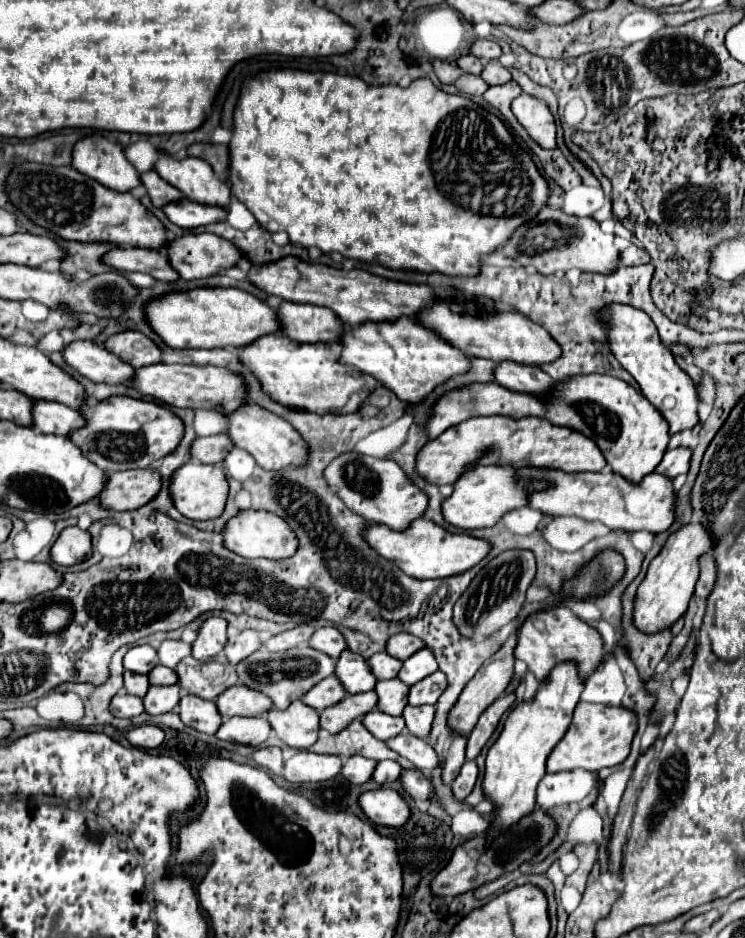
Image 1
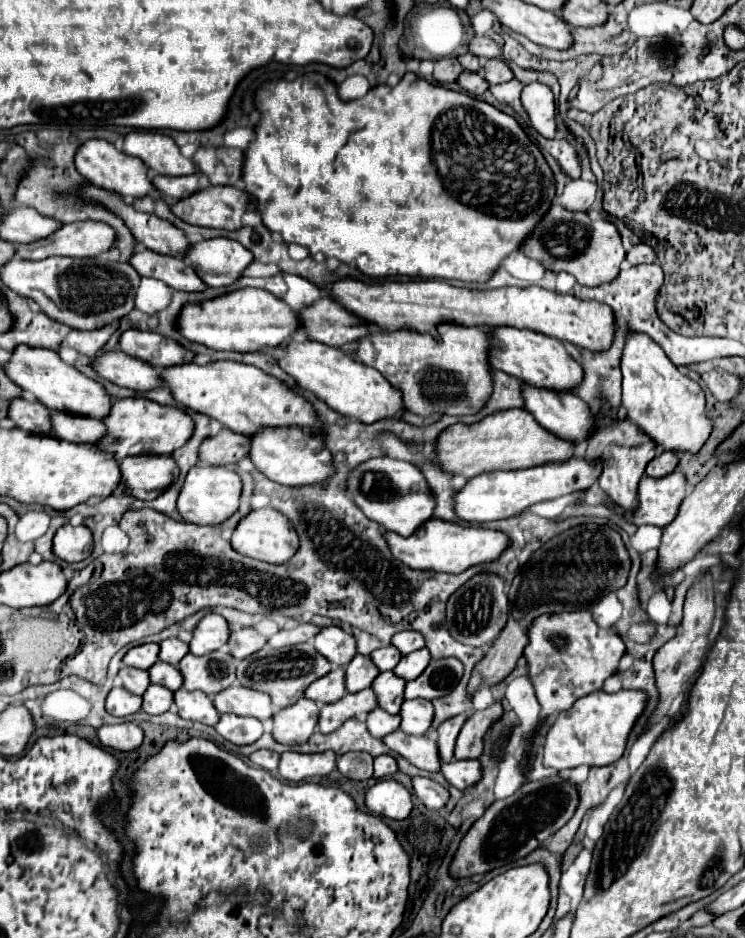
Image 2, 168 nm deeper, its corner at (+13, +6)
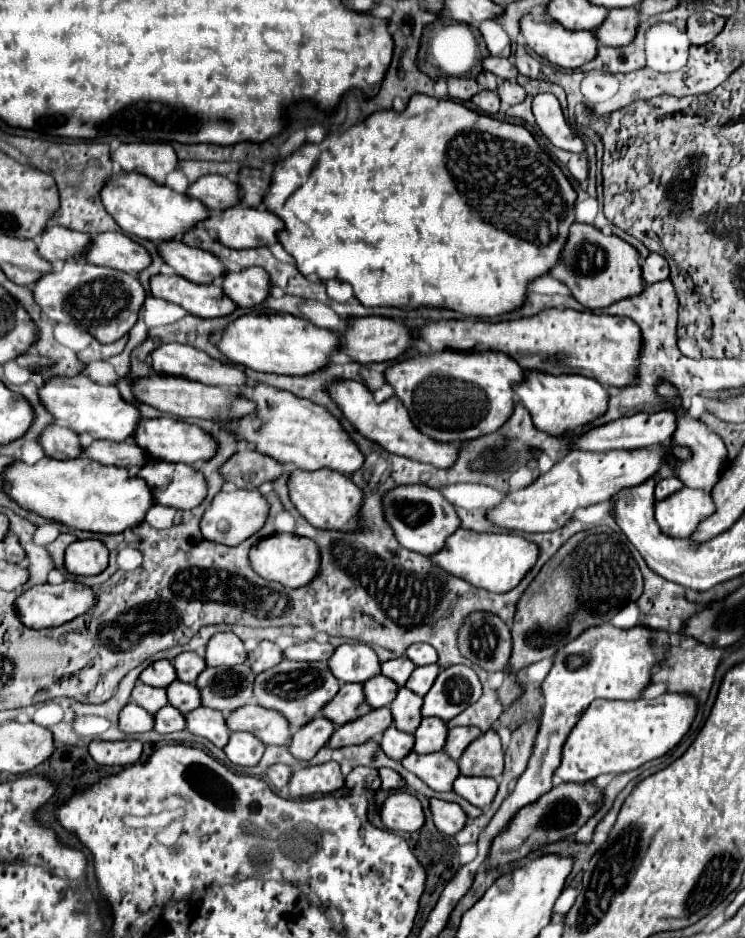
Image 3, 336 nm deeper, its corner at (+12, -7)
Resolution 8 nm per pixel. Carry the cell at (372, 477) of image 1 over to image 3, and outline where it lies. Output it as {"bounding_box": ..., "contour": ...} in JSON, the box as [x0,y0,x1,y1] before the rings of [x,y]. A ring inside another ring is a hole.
{"bounding_box":[383,485,461,557],"contour":[[[403,485],[391,489],[383,501],[383,507],[387,521],[395,529],[397,541],[405,549],[421,553],[425,557],[431,557],[445,549],[447,537],[451,537],[461,527],[461,519],[455,507],[441,495],[439,489],[431,489],[427,485]]]}

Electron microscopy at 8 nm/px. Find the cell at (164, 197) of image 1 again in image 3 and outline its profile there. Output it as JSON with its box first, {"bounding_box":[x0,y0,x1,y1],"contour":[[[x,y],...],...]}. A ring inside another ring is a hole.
{"bounding_box":[187,175,241,213],"contour":[[[205,175],[187,189],[189,197],[199,199],[211,213],[225,211],[241,203],[239,185],[221,175]]]}

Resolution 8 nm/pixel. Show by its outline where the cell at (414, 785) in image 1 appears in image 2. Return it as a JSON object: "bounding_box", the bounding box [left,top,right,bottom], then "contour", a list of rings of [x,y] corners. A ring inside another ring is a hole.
{"bounding_box":[412,776,448,810],"contour":[[[412,776],[412,788],[416,798],[426,806],[426,808],[434,808],[434,810],[442,810],[446,800],[448,800],[448,792],[446,788],[442,788],[438,782],[430,780],[430,778],[422,778],[422,776]]]}

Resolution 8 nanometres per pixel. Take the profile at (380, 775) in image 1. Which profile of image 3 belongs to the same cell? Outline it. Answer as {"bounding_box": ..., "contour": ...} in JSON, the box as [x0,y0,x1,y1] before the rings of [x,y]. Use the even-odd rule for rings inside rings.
{"bounding_box":[379,767,405,791],"contour":[[[383,767],[383,769],[379,769],[379,775],[381,775],[381,787],[383,787],[385,791],[403,789],[403,787],[405,787],[405,779],[403,779],[397,771],[393,771],[393,769]]]}

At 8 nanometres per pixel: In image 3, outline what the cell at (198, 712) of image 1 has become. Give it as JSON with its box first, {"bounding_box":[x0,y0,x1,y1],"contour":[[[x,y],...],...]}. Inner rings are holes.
{"bounding_box":[185,707,229,749],"contour":[[[199,707],[187,713],[185,719],[187,719],[187,729],[193,735],[209,739],[219,749],[223,749],[223,745],[229,743],[229,729],[225,725],[223,713],[209,707]]]}

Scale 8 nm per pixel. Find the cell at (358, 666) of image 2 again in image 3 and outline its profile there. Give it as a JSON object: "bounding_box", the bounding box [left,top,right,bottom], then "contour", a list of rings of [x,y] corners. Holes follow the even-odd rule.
{"bounding_box":[363,675,399,707],"contour":[[[385,675],[373,677],[363,687],[367,693],[367,701],[371,701],[371,705],[375,705],[375,707],[389,707],[399,691],[399,685],[391,679],[387,679]]]}

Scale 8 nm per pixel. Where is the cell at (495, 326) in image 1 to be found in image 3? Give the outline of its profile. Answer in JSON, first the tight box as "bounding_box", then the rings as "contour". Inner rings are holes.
{"bounding_box":[515,373,609,437],"contour":[[[527,373],[525,381],[515,387],[515,395],[531,413],[533,425],[551,437],[563,437],[567,433],[571,435],[579,427],[585,427],[603,417],[607,413],[609,401],[609,393],[605,387],[601,387],[595,379],[579,375],[553,377],[547,373]]]}

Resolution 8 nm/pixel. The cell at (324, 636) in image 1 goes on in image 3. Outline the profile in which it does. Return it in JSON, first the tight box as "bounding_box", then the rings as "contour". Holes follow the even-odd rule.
{"bounding_box":[331,643,381,683],"contour":[[[345,643],[331,657],[331,671],[343,683],[367,683],[381,673],[377,653],[365,643]]]}

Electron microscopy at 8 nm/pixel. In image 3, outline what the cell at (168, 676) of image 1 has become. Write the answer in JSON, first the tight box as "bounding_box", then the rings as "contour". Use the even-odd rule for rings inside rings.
{"bounding_box":[167,681,201,713],"contour":[[[173,681],[173,685],[167,687],[167,693],[171,697],[171,705],[181,713],[189,713],[201,707],[201,693],[199,693],[199,687],[193,683]]]}

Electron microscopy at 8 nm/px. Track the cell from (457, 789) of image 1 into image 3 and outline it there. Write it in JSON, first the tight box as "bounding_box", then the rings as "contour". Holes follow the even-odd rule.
{"bounding_box":[453,775,497,809],"contour":[[[459,775],[455,779],[453,791],[467,799],[471,805],[485,809],[491,805],[495,793],[497,793],[497,781],[491,777],[465,777]]]}

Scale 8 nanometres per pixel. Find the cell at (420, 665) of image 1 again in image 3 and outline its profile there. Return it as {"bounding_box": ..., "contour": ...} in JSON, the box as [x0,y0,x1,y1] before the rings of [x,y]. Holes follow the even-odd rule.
{"bounding_box":[405,665,439,697],"contour":[[[425,665],[425,667],[417,667],[411,677],[407,679],[405,687],[411,689],[413,693],[417,693],[419,697],[425,697],[427,691],[431,689],[431,685],[435,683],[435,677],[439,675],[439,665]]]}

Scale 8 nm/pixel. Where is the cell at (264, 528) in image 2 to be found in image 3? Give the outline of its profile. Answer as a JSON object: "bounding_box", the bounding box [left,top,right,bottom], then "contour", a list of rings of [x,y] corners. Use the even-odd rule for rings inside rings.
{"bounding_box":[249,533,321,589],"contour":[[[275,533],[267,539],[261,539],[251,549],[249,561],[251,561],[251,567],[255,569],[255,573],[259,573],[263,579],[277,581],[277,583],[291,587],[291,589],[299,589],[299,587],[309,585],[319,575],[319,567],[321,567],[317,543],[307,537],[293,535],[293,533]]]}

